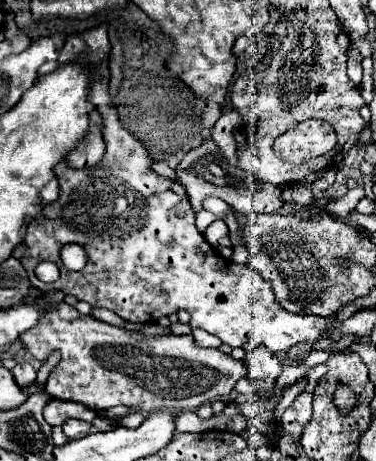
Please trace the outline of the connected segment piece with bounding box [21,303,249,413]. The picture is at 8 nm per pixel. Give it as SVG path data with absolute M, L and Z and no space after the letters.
M67 303L53 311L53 319L45 319L41 327L25 331L21 343L41 363L59 351L61 359L51 369L45 391L53 399L83 403L93 411L105 411L115 405L129 405L147 413L171 407L197 409L225 397L241 377L249 375L245 361L233 359L219 349L201 349L195 345L193 335L149 337L141 331L129 331L81 315Z

